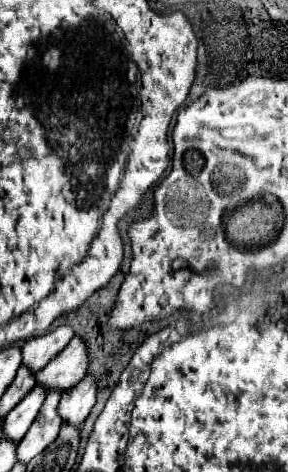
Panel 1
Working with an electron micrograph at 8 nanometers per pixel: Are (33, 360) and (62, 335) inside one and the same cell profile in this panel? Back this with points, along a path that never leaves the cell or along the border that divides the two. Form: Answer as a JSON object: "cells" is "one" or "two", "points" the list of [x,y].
{"cells":"one","points":[[58,347]]}

